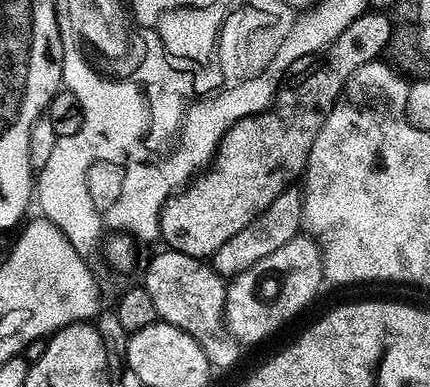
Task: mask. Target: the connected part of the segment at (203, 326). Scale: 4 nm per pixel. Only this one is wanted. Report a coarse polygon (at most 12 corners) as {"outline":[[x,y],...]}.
{"outline":[[167,248],[142,279],[157,317],[198,340],[213,369],[242,346],[223,325],[225,279]]}

